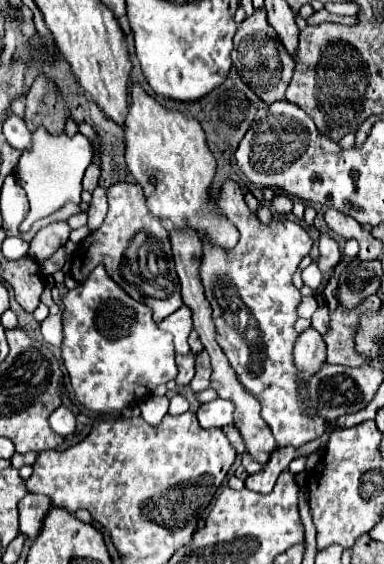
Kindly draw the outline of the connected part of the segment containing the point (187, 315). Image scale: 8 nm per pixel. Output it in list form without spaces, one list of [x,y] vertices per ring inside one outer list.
[[[181,306],[177,312],[173,312],[163,322],[159,322],[159,328],[173,334],[173,344],[175,344],[177,354],[189,354],[191,352],[189,344],[187,344],[187,336],[193,328],[193,320],[191,320],[191,310],[187,306]]]

